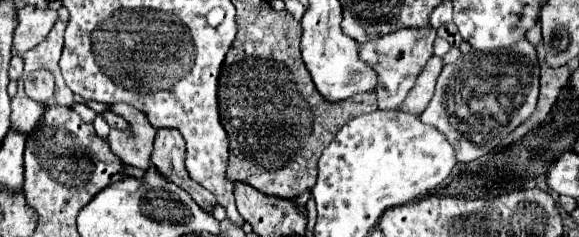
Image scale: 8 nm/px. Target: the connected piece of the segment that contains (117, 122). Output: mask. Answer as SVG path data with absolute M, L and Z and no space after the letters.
M106 109L106 111L102 111L100 113L102 117L104 117L104 121L108 121L108 125L112 127L112 129L120 129L120 131L128 131L130 129L130 125L128 125L128 121L124 121L120 115L116 115L116 113L112 113L110 109Z

